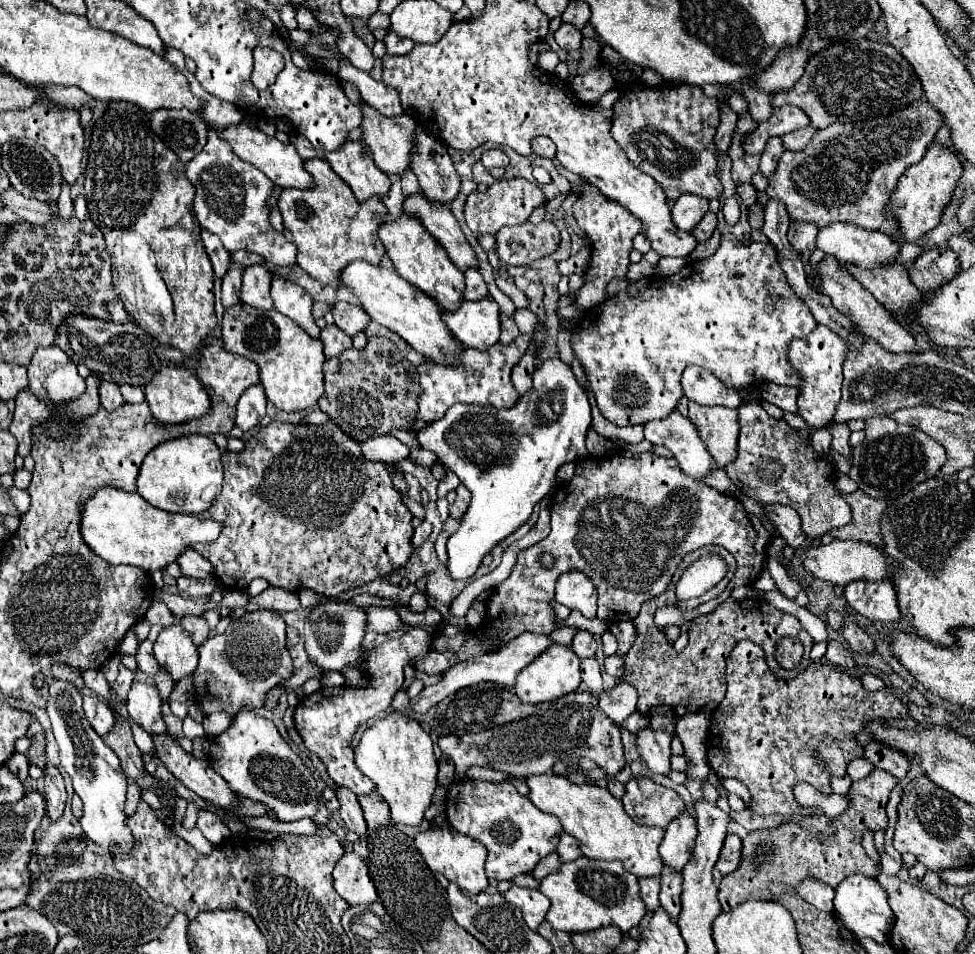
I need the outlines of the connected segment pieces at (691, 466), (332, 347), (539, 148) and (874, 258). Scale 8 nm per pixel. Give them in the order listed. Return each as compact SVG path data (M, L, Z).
M675 409L669 417L665 417L665 419L645 423L645 439L651 441L653 445L663 445L663 447L667 447L667 449L673 453L673 457L677 459L679 469L681 469L687 477L691 477L691 479L695 479L695 481L705 481L711 471L719 469L717 463L715 463L715 459L711 457L711 453L709 453L705 441L701 441L699 431L695 429L695 425L689 421L689 417L681 415L677 409Z
M327 325L321 331L321 341L325 343L325 357L337 357L341 355L345 349L351 349L351 337L341 333L341 329L337 329L337 325Z
M535 137L531 141L531 147L533 147L533 153L539 157L549 157L549 159L555 157L555 145L547 137Z
M841 223L827 225L817 235L817 249L837 257L841 263L853 263L861 269L889 267L893 263L899 263L899 243L895 239L885 237L883 233L869 233L867 229L857 229L855 225L841 225Z

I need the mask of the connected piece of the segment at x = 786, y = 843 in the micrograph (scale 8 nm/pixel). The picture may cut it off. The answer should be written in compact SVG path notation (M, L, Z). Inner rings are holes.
M873 769L865 779L853 781L849 789L849 805L847 809L833 819L833 835L821 837L811 833L809 829L801 827L799 823L783 823L773 831L753 831L743 839L741 845L741 863L739 867L725 875L719 885L719 901L723 911L735 909L739 903L747 899L771 899L771 883L785 883L789 887L797 887L805 879L817 879L829 887L837 887L845 877L861 873L865 877L877 879L879 863L875 863L863 849L861 841L865 831L869 829L875 833L877 829L887 829L887 815L885 803L889 799L891 789L895 787L897 779L881 769Z

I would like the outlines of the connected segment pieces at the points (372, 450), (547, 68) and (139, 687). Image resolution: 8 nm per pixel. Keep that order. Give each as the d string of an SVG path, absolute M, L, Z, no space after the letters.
M393 435L371 437L369 441L361 443L361 451L371 461L385 461L385 463L399 463L399 461L407 459L411 453L411 449L405 443L401 443L399 439L395 439Z
M549 49L549 51L539 51L539 61L537 61L537 65L539 65L545 73L553 73L553 69L557 67L557 63L559 63L559 57L557 57L557 53L555 53L553 49Z
M133 683L127 697L127 711L135 723L139 723L149 735L169 735L161 719L161 697L155 687L145 683Z

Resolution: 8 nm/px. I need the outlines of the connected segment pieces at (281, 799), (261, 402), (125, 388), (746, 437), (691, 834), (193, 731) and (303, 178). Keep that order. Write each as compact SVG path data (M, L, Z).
M241 709L227 731L211 739L209 763L229 783L229 787L253 801L265 803L279 821L297 821L317 811L315 779L301 757L283 741L271 719L255 711Z
M249 387L237 403L235 425L241 427L243 431L251 431L265 417L265 405L267 405L265 389L263 387Z
M121 385L121 395L127 403L141 403L145 401L145 393L141 387L133 387L133 385Z
M743 401L737 407L739 413L739 445L737 459L725 467L729 479L751 499L761 505L787 505L793 507L803 523L803 531L809 539L821 537L829 529L843 527L851 521L851 507L837 493L833 481L833 469L819 461L811 449L809 439L803 439L783 419L767 415L767 411L755 401Z
M683 811L665 829L665 837L663 837L663 843L659 847L663 863L681 871L681 867L691 857L695 837L697 837L697 823L695 823L695 819L691 817L689 811Z
M185 717L183 719L183 733L187 739L195 739L195 737L203 735L203 727L199 723L195 723L191 717Z
M241 121L239 125L233 125L225 131L221 131L221 137L225 141L229 141L231 149L239 155L239 159L255 165L257 169L261 169L275 185L279 187L295 187L295 189L309 189L315 185L315 179L305 171L305 165L303 165L303 159L299 157L299 153L295 151L295 147L289 143L289 145L283 145L279 139L275 137L269 137L265 133L261 133L255 123L249 123L249 121Z

